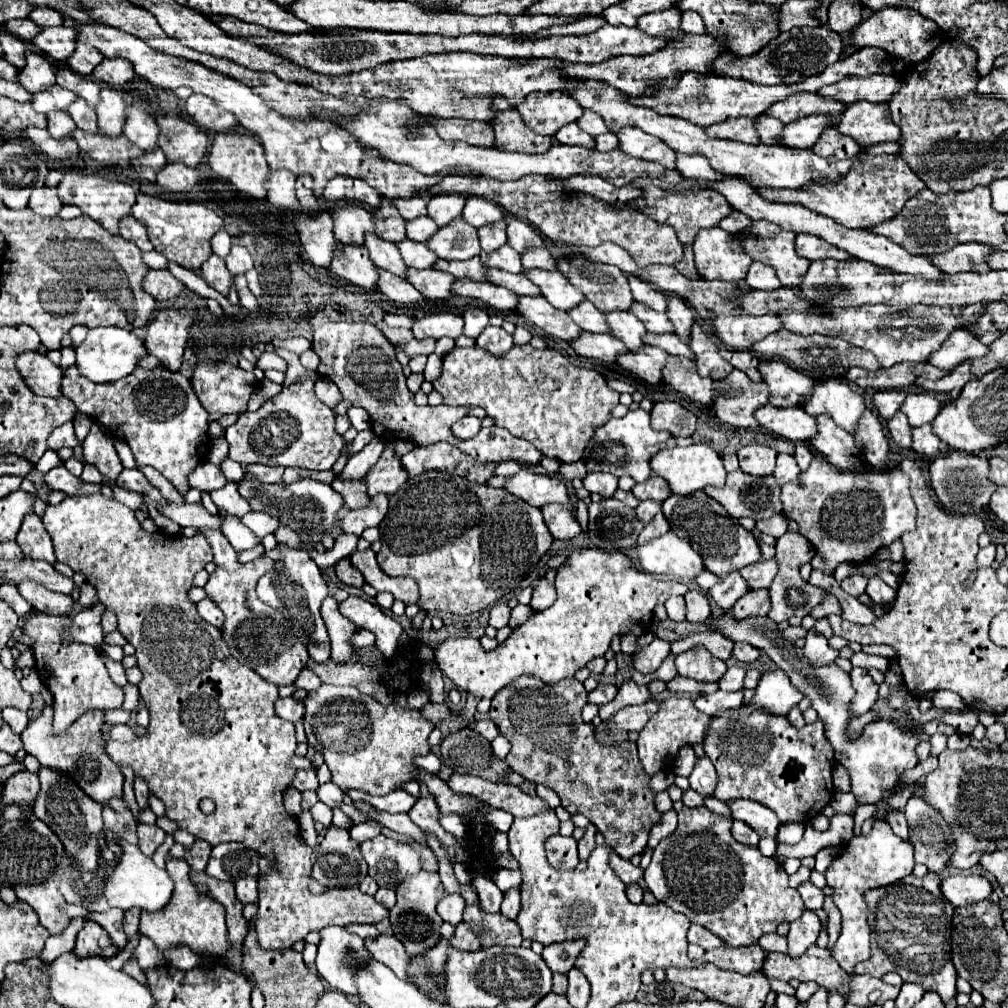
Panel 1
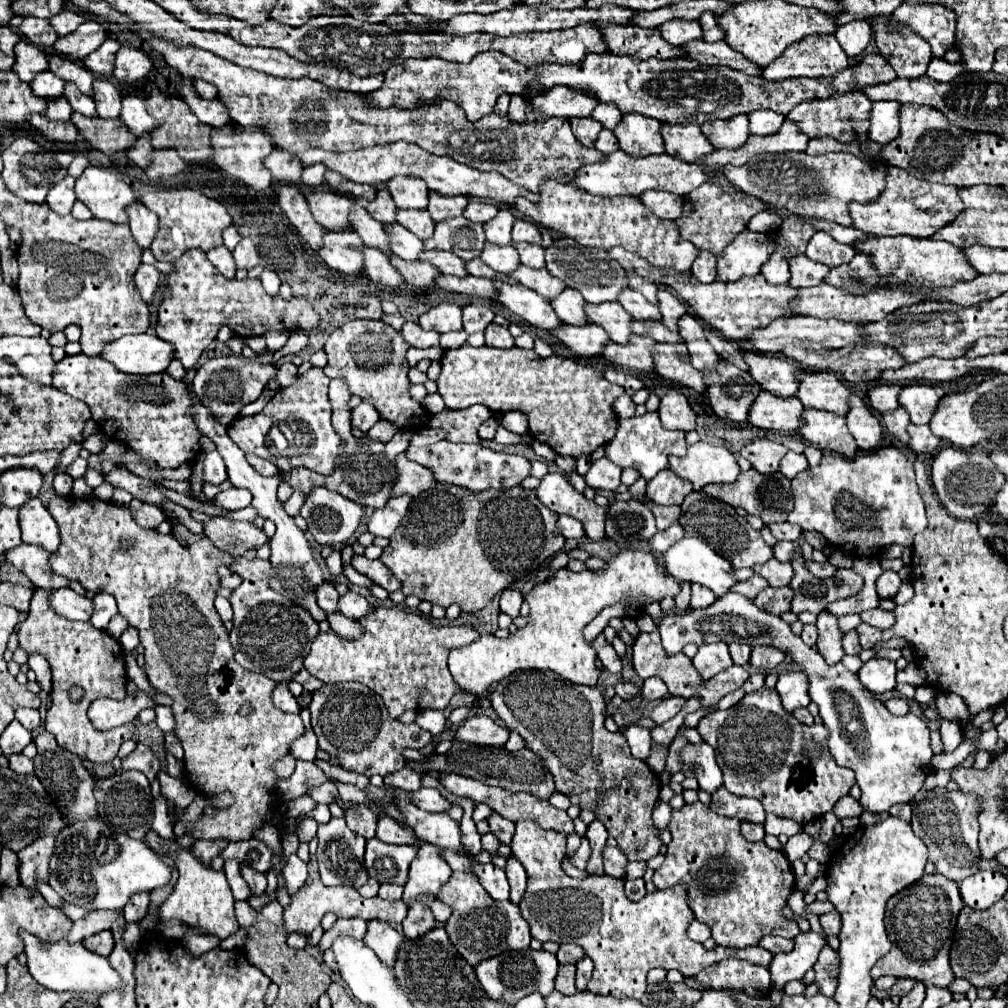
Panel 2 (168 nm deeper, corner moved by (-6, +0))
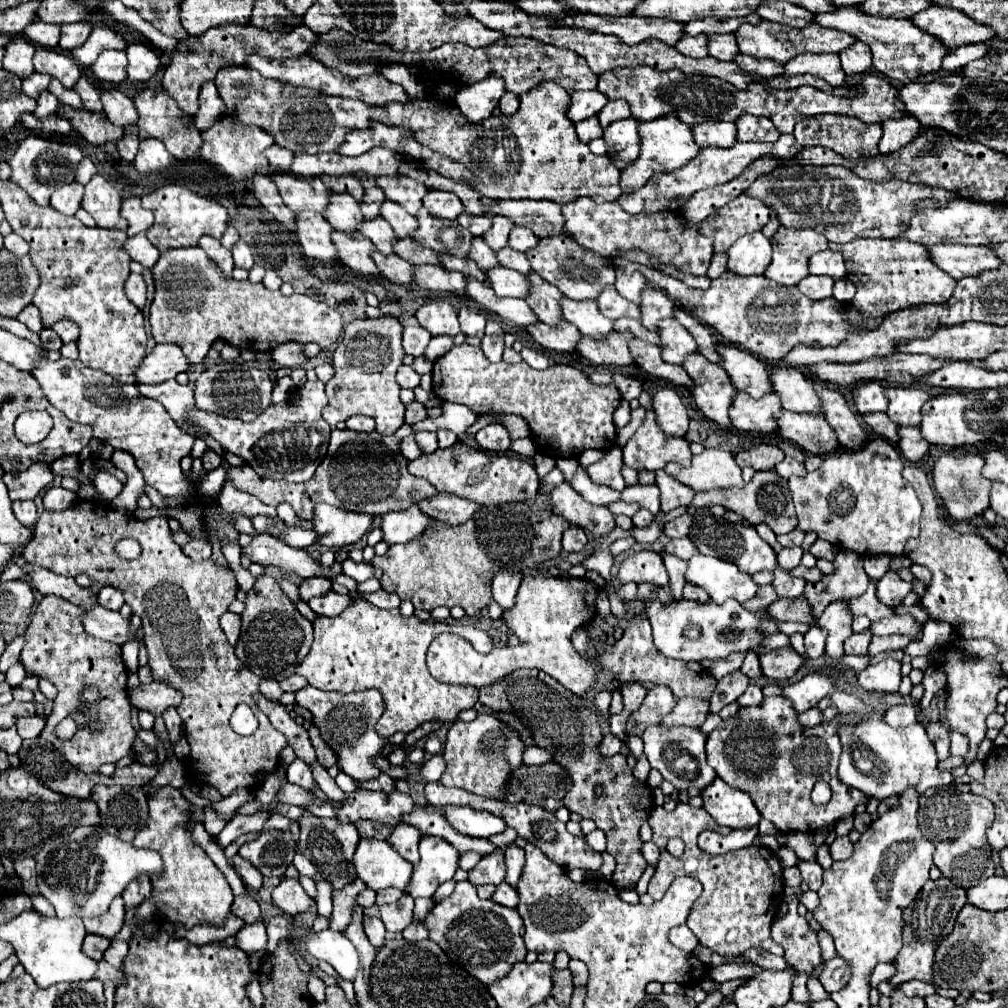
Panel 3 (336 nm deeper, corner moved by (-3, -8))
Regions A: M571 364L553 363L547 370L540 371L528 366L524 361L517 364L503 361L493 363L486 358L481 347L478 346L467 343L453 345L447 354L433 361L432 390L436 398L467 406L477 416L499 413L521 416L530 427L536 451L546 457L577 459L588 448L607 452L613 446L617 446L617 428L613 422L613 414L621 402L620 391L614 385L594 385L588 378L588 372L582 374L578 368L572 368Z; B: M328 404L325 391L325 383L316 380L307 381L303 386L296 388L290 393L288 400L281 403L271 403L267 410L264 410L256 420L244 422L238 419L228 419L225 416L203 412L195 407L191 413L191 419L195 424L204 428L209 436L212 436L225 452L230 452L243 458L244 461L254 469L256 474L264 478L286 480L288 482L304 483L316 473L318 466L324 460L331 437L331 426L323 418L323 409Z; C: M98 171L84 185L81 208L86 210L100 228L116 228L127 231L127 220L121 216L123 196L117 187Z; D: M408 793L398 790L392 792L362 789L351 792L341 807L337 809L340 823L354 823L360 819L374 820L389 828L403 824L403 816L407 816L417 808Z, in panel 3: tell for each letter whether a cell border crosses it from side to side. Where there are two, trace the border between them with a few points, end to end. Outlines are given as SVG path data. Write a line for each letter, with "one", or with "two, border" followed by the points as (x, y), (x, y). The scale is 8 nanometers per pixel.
A: one
B: one
C: one
D: one

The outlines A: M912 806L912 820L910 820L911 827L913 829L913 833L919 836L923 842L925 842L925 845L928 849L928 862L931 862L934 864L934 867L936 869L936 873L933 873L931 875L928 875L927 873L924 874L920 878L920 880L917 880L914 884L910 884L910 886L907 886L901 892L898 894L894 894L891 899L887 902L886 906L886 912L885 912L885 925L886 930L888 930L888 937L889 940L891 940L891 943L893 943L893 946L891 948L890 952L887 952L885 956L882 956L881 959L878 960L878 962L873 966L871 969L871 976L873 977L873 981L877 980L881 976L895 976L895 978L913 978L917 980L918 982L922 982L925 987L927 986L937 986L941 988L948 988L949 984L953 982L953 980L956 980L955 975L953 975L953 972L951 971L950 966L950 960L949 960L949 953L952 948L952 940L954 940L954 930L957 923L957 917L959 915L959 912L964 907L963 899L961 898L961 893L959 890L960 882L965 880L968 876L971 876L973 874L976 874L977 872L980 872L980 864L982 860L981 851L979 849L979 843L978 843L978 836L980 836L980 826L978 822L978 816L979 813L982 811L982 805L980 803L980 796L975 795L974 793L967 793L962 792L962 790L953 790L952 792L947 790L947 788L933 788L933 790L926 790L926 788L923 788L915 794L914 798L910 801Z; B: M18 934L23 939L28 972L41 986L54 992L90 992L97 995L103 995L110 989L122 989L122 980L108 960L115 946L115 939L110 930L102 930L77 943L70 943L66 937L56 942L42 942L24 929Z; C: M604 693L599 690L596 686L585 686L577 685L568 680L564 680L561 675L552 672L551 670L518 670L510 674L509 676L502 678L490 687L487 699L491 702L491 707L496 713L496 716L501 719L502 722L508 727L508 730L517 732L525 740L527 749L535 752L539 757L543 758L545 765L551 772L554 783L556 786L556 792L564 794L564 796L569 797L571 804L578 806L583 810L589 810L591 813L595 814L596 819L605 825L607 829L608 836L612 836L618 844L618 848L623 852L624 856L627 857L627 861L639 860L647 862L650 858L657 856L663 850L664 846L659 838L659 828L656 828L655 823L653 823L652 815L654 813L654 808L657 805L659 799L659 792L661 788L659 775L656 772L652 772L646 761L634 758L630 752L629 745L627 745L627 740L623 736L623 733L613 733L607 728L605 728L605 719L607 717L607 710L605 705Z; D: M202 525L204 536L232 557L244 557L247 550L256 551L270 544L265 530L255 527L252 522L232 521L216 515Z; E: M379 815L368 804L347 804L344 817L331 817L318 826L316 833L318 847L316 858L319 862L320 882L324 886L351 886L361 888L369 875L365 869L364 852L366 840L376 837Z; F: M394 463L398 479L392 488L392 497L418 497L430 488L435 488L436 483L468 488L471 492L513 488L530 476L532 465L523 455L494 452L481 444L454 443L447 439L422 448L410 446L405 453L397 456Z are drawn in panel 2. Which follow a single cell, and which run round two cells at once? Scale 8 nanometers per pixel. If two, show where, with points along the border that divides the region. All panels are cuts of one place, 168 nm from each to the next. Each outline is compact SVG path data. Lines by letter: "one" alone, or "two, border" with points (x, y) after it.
A: two, border (936, 872), (939, 871), (959, 884)
B: two, border (82, 941), (91, 951), (107, 957)
C: one
D: one
E: two, border (344, 817), (346, 824), (366, 839)
F: two, border (404, 453), (409, 460), (428, 467), (432, 471), (436, 482)

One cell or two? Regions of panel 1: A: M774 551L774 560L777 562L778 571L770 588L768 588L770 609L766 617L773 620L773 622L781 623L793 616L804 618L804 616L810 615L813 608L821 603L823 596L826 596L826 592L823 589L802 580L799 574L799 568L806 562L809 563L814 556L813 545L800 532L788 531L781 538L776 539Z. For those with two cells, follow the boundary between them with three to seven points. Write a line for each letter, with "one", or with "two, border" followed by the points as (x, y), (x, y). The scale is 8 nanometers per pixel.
A: one

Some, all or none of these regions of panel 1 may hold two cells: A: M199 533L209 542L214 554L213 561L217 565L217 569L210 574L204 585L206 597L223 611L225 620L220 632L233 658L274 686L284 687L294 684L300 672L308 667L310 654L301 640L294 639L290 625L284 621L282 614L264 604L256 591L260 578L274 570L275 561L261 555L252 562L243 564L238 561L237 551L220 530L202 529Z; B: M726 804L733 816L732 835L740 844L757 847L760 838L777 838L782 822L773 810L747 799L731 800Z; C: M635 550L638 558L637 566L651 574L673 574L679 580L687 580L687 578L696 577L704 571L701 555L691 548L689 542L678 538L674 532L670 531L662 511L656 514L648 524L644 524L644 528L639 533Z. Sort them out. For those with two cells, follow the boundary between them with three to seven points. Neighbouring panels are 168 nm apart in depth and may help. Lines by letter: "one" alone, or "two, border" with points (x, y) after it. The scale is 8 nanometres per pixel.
A: one
B: two, border (733, 819), (744, 821), (760, 837)
C: two, border (669, 531), (653, 537), (638, 543)

